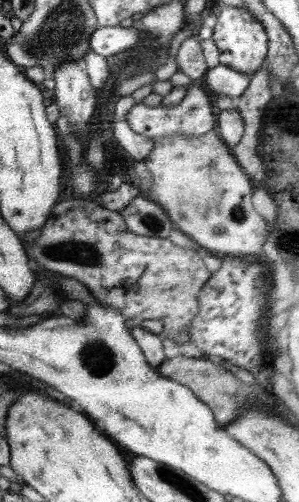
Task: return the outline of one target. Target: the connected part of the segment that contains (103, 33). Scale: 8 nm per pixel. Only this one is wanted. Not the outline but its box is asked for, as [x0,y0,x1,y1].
[90,25,139,56]

